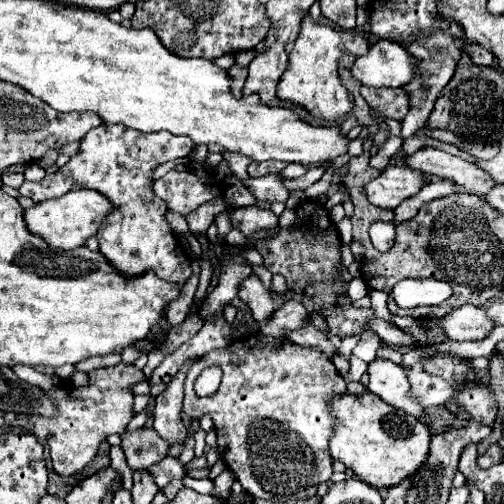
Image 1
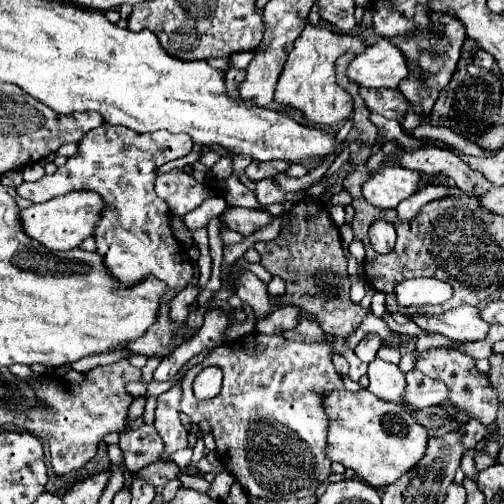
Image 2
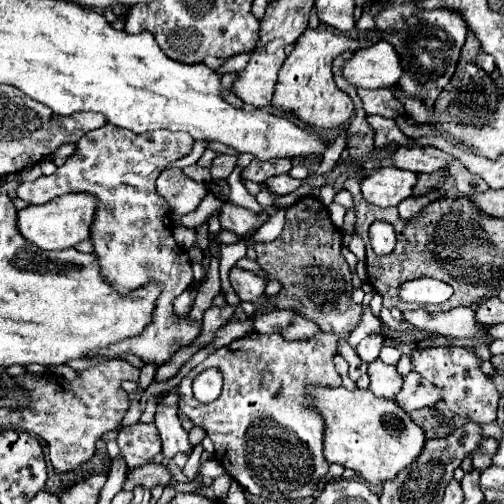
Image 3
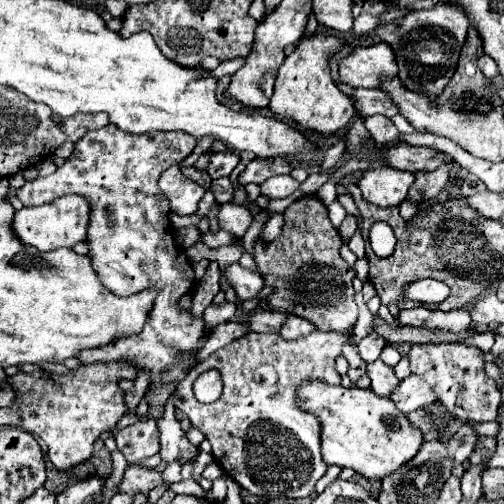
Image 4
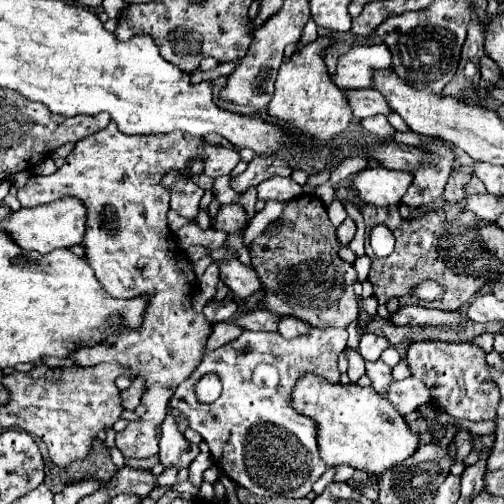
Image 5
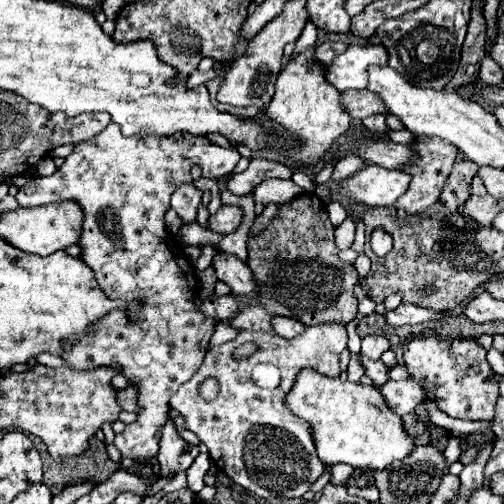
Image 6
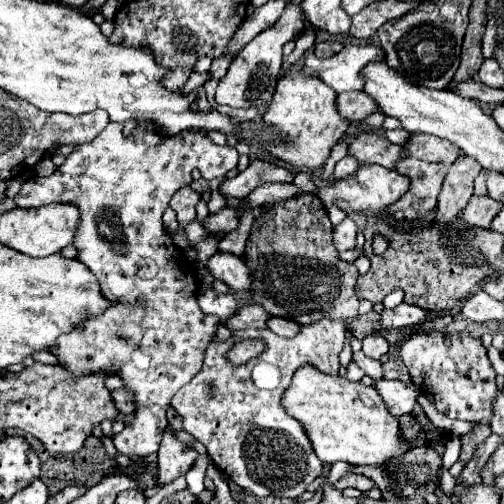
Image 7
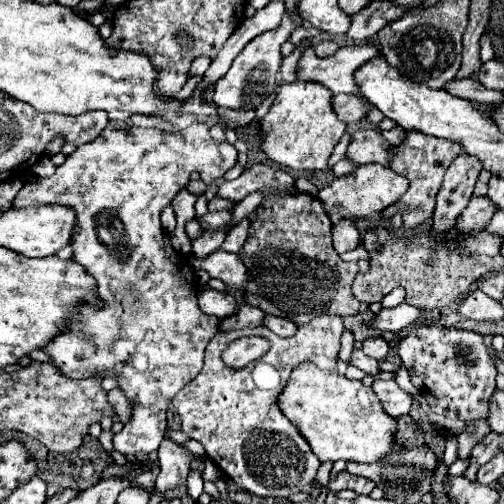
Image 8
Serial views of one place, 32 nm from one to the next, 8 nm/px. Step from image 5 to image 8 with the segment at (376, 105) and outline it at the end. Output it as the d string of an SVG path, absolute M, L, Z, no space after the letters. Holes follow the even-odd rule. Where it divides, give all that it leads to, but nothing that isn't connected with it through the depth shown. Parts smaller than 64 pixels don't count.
M352 94L332 96L332 110L340 118L340 122L344 122L344 124L352 124L352 122L362 120L366 116L368 108L370 108L370 104L364 98L358 98Z

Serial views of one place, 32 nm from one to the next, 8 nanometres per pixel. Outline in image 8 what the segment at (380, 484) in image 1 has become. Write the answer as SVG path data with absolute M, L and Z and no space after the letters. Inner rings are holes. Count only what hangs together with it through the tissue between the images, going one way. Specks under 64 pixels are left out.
M302 362L292 370L288 384L278 396L278 408L292 424L296 424L320 462L346 460L370 464L396 450L392 438L396 420L384 414L372 388L348 380L338 372L322 370L314 362Z

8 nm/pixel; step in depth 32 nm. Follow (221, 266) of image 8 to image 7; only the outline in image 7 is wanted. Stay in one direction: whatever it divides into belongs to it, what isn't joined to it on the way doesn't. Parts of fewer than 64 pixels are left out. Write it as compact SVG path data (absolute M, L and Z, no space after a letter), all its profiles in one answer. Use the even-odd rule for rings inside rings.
M218 250L206 262L206 268L210 270L210 274L214 278L218 278L224 284L228 284L234 292L248 292L248 280L250 280L250 276L248 276L248 268L242 262L242 258Z

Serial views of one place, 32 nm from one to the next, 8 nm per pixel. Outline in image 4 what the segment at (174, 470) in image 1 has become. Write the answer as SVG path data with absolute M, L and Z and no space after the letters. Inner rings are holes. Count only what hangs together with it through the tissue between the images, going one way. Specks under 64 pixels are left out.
M126 466L122 482L118 484L118 492L126 492L126 494L144 492L144 494L148 494L152 488L156 488L160 484L162 484L162 476L154 468Z

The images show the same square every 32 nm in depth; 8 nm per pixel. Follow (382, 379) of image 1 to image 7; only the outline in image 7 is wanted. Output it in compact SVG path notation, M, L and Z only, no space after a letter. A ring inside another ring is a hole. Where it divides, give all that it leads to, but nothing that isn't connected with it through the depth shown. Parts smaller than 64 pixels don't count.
M354 352L352 362L356 362L356 364L358 364L370 378L374 378L374 380L382 380L382 374L384 374L382 362L378 362L378 360L374 360L374 358L368 358L364 352Z

